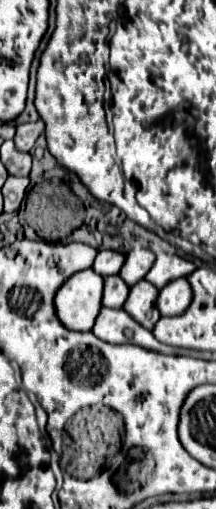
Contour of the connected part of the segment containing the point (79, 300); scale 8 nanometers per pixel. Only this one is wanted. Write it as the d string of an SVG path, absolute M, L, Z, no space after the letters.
M92 268L72 274L56 292L54 306L58 320L76 332L92 330L100 310L104 280Z

